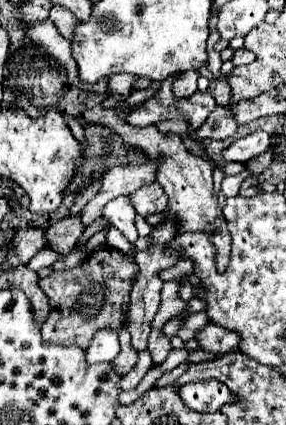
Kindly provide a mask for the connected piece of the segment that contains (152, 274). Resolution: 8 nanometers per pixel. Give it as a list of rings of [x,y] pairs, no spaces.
[[[166,219],[166,223],[158,223],[152,227],[150,231],[150,247],[146,251],[140,251],[136,253],[136,265],[138,265],[138,277],[136,277],[136,283],[130,291],[130,311],[128,311],[128,323],[126,323],[126,329],[130,331],[132,335],[132,347],[140,353],[146,349],[148,345],[148,335],[150,335],[150,323],[154,319],[154,315],[158,313],[158,305],[160,305],[160,291],[162,291],[162,279],[158,277],[158,271],[174,265],[178,261],[176,255],[166,255],[164,253],[164,245],[166,241],[170,241],[174,235],[178,235],[178,227],[176,227],[176,219]]]

